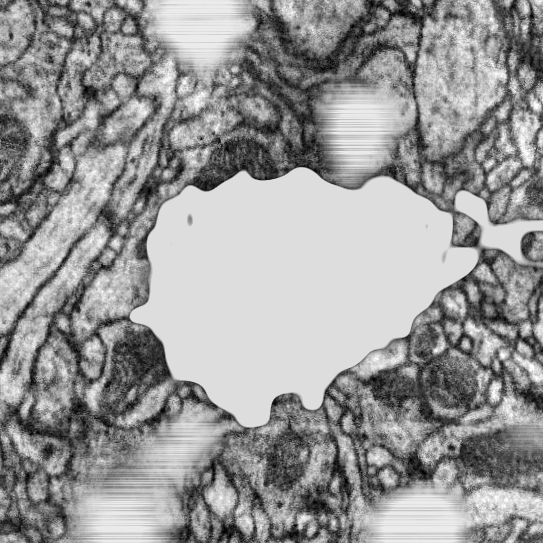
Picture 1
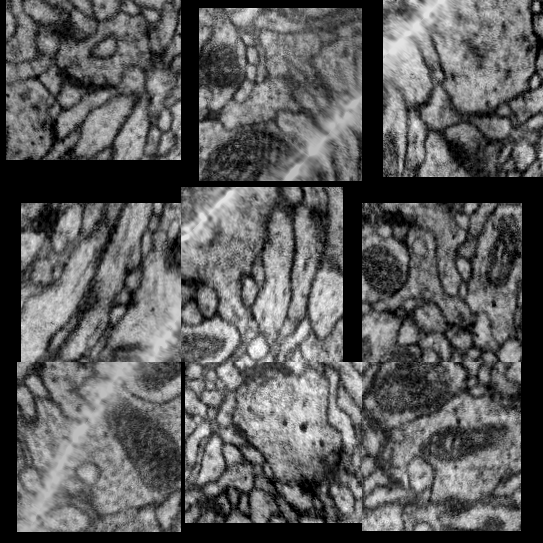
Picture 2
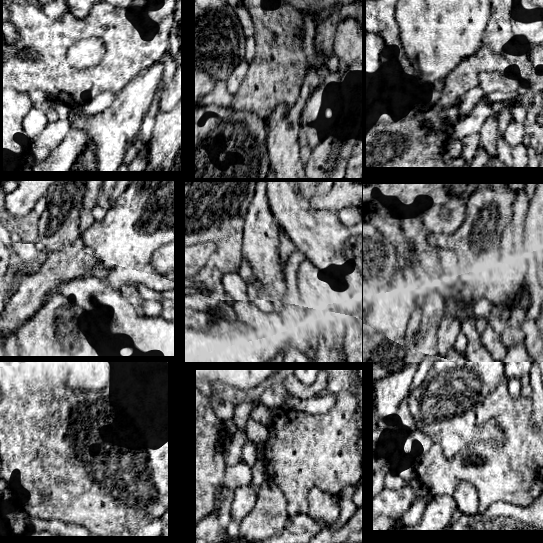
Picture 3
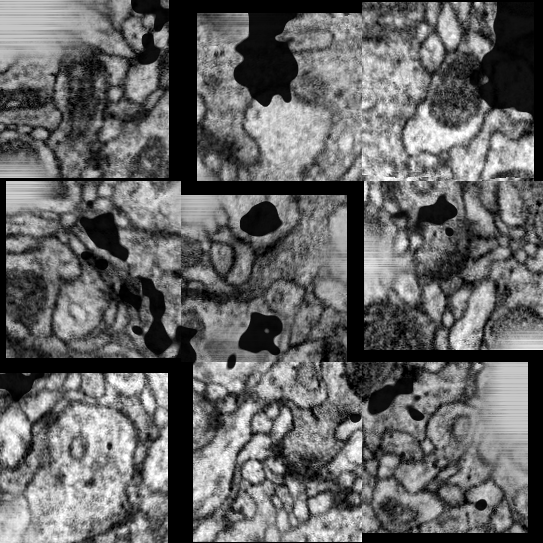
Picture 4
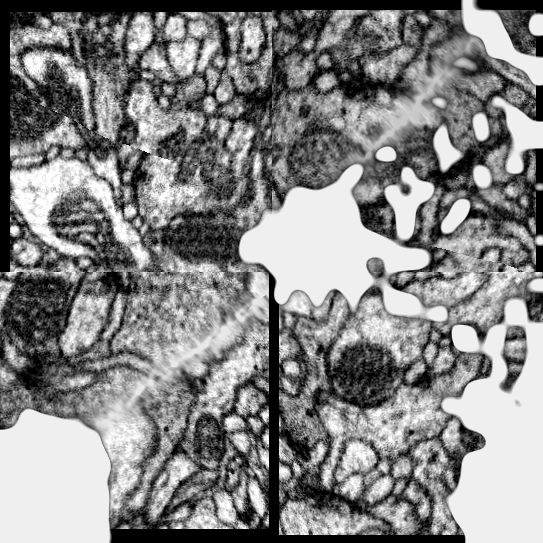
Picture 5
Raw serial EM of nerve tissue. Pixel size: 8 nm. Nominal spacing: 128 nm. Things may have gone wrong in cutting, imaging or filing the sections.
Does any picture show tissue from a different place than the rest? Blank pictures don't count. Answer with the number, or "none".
none

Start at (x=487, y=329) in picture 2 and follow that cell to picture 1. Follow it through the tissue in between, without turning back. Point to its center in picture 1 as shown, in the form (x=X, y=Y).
(x=483, y=273)

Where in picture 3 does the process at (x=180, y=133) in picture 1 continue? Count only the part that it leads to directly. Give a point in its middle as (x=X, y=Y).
(x=279, y=70)

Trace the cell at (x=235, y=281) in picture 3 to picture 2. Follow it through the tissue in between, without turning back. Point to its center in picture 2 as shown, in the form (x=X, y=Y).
(x=250, y=292)

